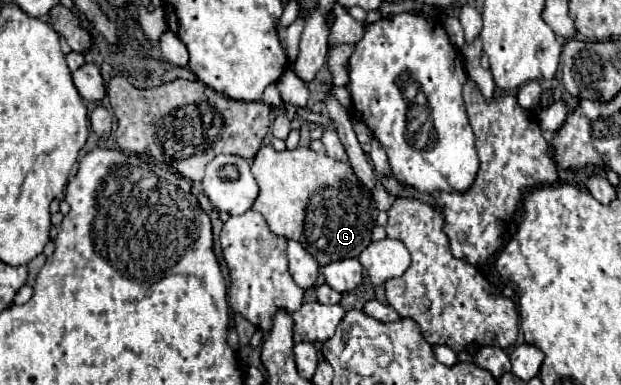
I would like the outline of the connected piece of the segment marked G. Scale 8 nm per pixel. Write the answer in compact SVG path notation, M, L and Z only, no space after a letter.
M263 145L251 165L251 171L259 185L259 197L253 203L253 209L259 211L269 229L285 239L299 241L319 265L327 265L329 261L341 261L349 257L359 257L359 253L371 243L371 231L377 219L377 207L369 189L357 179L349 163L335 161L327 157L323 151L315 153L309 147L297 147L293 151L275 151L271 145Z

